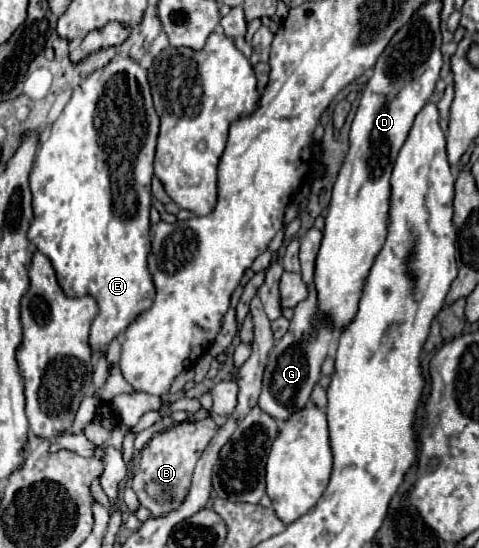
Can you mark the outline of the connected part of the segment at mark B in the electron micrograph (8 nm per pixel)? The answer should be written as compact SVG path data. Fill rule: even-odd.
M211 418L201 422L181 422L171 430L155 434L151 442L141 450L141 462L131 478L131 488L135 490L139 504L151 512L151 518L169 514L183 504L189 494L195 464L215 434L217 424Z

